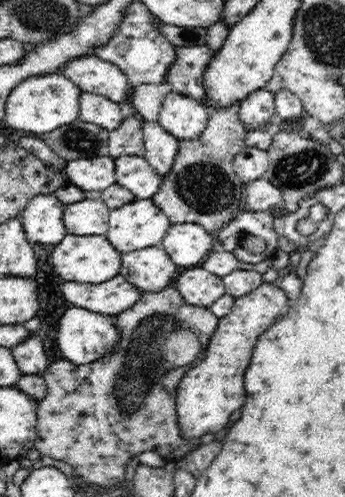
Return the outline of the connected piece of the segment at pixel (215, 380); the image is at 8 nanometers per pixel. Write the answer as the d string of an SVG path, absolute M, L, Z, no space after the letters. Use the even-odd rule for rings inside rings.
M264 283L251 293L237 298L231 312L219 319L217 328L215 328L214 336L211 338L207 348L203 351L205 356L201 362L196 363L197 366L190 368L187 374L184 374L176 389L176 420L179 431L183 435L183 439L196 439L208 432L219 433L222 427L229 424L229 416L243 408L243 400L245 400L245 382L243 382L243 374L249 366L251 360L251 352L257 343L257 340L264 332L273 326L279 319L287 314L290 308L289 299L285 292L276 287L272 283Z

